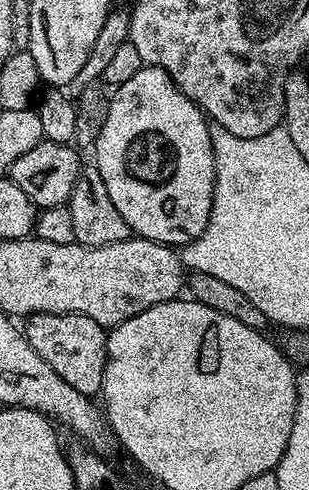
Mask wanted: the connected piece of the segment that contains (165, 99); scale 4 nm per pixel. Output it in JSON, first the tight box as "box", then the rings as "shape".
{"box":[94,65,216,248],"shape":[[[144,65],[138,76],[115,87],[108,103],[106,124],[102,124],[94,153],[94,165],[106,184],[106,192],[110,192],[114,208],[118,208],[133,235],[173,248],[183,248],[202,236],[210,220],[216,183],[210,122],[204,111],[176,87],[165,70]]]}

